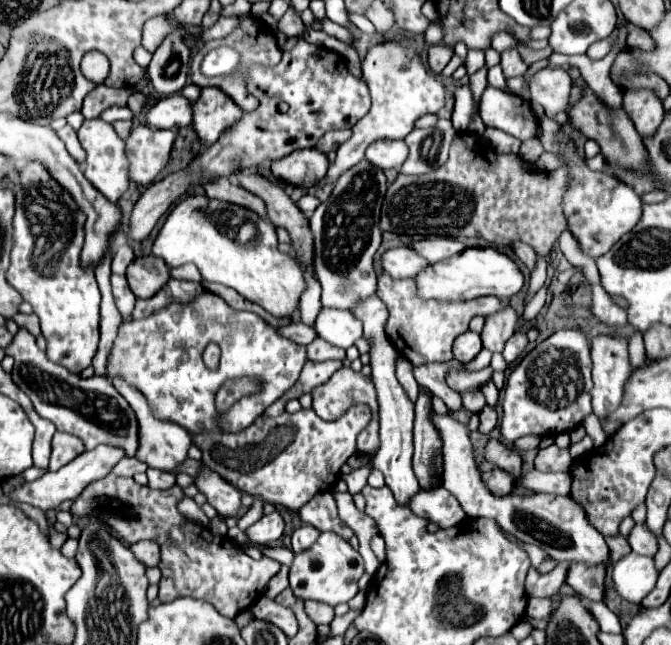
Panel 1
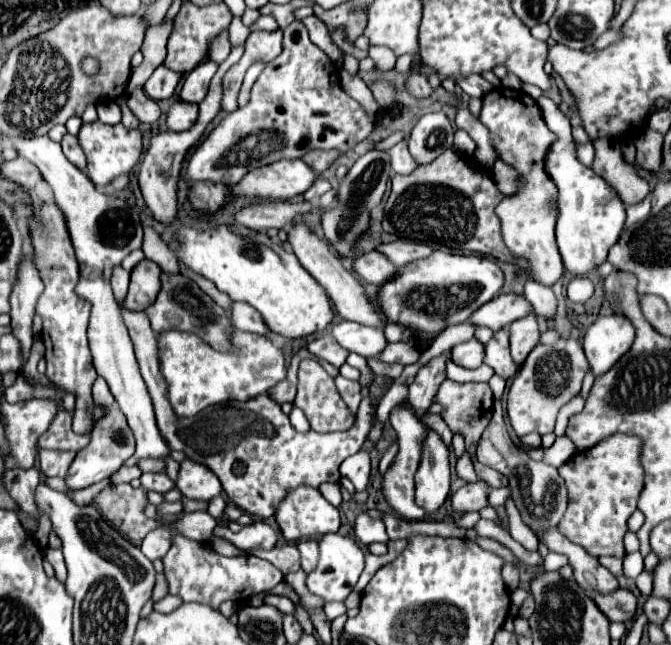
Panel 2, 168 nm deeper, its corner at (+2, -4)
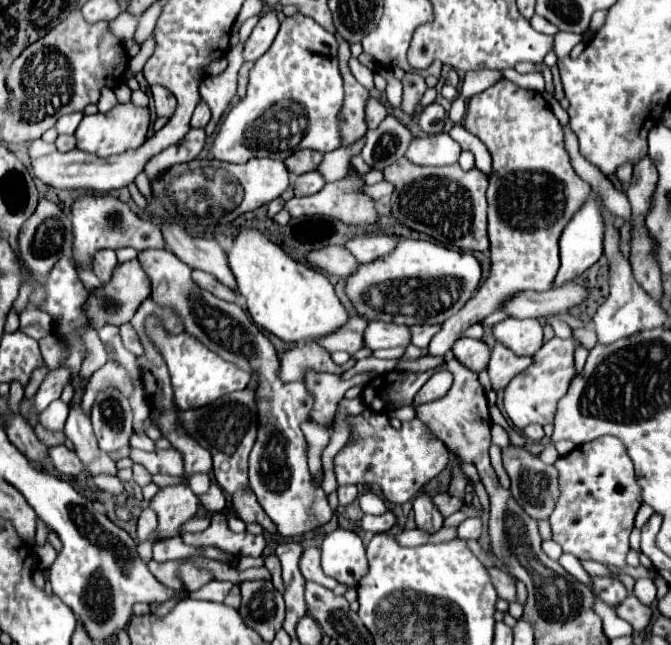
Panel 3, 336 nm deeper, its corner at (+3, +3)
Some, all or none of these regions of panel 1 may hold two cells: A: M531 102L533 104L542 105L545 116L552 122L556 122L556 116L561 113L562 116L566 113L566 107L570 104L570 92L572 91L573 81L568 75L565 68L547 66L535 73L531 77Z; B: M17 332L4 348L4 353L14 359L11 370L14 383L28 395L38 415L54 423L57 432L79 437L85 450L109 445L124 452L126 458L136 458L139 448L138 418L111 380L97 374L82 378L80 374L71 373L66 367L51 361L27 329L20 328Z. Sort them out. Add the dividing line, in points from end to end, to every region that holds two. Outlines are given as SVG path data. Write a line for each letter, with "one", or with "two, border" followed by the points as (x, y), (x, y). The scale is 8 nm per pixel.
A: one
B: one

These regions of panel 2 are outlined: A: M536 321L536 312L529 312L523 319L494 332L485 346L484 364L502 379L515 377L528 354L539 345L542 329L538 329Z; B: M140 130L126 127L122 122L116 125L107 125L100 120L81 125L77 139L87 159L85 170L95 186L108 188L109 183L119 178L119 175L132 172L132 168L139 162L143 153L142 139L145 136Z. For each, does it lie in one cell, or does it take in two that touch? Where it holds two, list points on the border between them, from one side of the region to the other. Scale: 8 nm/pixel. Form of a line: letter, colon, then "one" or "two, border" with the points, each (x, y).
A: two, border (507, 328), (510, 355), (520, 366)
B: one

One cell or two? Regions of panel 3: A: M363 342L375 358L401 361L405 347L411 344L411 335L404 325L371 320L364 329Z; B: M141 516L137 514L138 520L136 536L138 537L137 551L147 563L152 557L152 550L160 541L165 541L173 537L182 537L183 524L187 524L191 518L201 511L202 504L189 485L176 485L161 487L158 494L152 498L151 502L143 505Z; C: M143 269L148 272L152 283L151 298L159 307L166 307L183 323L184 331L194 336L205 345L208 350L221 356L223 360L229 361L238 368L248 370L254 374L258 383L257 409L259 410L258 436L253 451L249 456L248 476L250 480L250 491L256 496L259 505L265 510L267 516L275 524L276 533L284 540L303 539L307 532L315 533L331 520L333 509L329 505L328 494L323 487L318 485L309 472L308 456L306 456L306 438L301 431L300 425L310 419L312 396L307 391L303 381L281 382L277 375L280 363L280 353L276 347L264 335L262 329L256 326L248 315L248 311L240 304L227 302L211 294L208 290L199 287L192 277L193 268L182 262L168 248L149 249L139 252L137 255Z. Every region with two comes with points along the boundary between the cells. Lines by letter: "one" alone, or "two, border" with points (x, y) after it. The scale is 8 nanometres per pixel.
A: two, border (404, 347), (399, 345), (379, 348), (373, 351)
B: two, border (147, 504), (156, 511), (157, 523), (154, 530), (146, 538), (139, 541)
C: one

